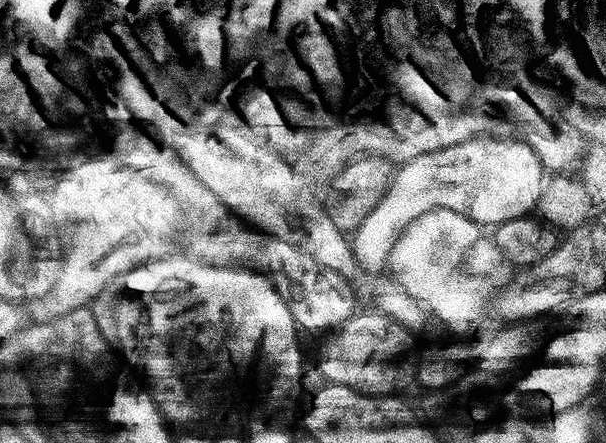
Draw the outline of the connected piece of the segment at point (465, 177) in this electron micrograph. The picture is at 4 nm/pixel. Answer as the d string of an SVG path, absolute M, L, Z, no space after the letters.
M509 137L480 138L457 148L447 149L445 152L437 152L433 157L421 157L406 164L398 172L385 200L378 205L375 213L371 213L371 217L367 217L367 221L363 221L361 228L352 236L353 254L356 255L358 264L369 271L383 269L385 271L390 266L393 250L410 225L424 215L438 211L455 211L460 215L466 215L485 229L488 227L496 229L507 221L532 216L538 210L542 195L546 192L547 168L528 142L512 143L511 140Z

